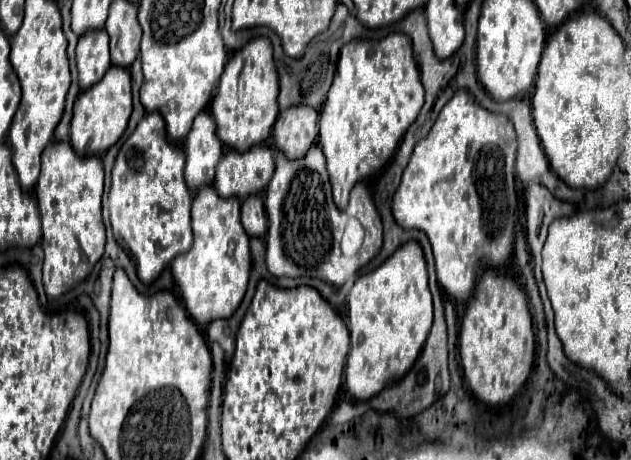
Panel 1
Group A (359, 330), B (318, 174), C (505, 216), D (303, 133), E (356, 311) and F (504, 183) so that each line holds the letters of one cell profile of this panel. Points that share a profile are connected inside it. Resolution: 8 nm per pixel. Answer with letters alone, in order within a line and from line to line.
A E
B
C F
D

